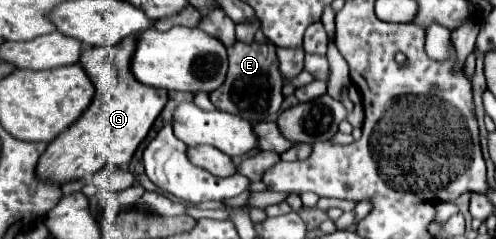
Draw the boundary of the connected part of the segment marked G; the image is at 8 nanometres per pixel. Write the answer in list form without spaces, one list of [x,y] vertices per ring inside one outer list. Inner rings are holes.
[[[123,38],[115,46],[85,46],[81,52],[81,66],[95,86],[95,96],[89,108],[49,142],[37,164],[37,176],[45,182],[65,184],[69,180],[87,180],[105,164],[123,168],[129,164],[133,152],[147,136],[155,118],[167,104],[167,90],[151,90],[131,78],[131,54],[135,54],[135,38]]]

